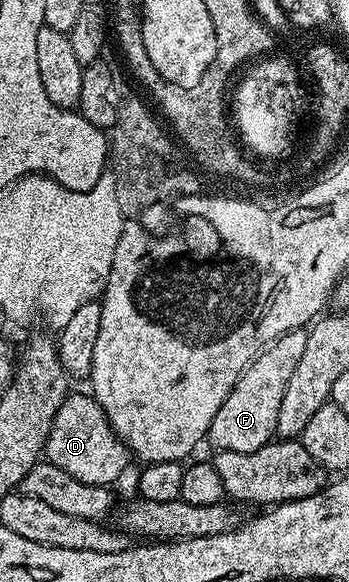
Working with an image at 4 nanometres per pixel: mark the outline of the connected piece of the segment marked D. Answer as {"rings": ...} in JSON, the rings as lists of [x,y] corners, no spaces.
{"rings":[[[71,392],[63,400],[59,412],[55,412],[55,420],[49,429],[43,454],[48,462],[55,464],[55,468],[63,468],[63,472],[75,476],[75,480],[83,480],[83,484],[96,486],[112,487],[113,482],[120,480],[121,473],[131,463],[129,449],[113,430],[105,409],[89,392]]]}

